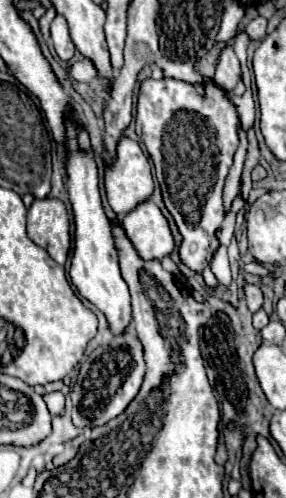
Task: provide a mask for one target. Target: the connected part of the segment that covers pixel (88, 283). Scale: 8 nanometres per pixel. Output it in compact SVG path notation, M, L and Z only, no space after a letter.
M66 123L66 137L68 137L68 147L70 155L66 161L66 171L64 171L64 181L70 191L70 203L74 209L74 255L72 255L72 265L70 265L70 279L72 285L78 289L78 293L88 299L94 307L98 307L110 325L112 335L122 335L132 321L132 307L130 307L130 293L128 285L120 275L118 267L118 253L114 247L114 239L110 233L110 223L104 213L102 201L100 201L100 191L98 191L98 173L96 173L96 163L92 159L92 151L80 151L76 145L76 125Z

